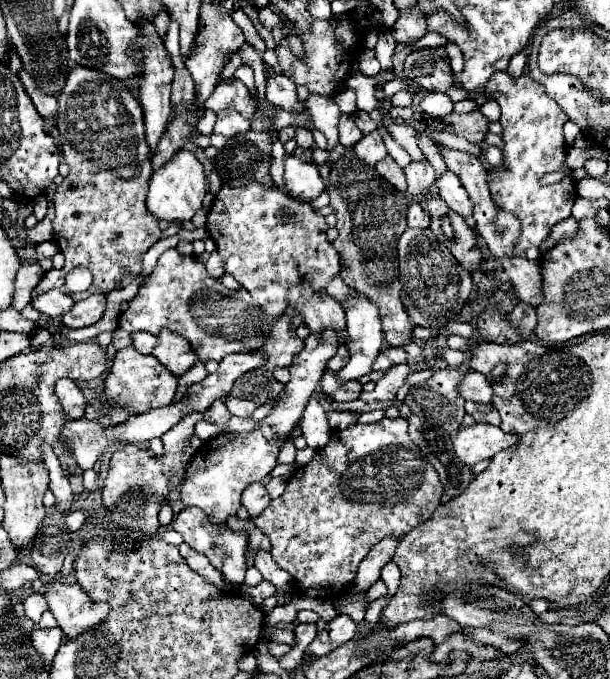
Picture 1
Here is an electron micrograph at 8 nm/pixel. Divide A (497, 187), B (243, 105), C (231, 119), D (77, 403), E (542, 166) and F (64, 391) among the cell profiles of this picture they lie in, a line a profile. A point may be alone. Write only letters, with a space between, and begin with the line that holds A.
A E
B
C
D F

